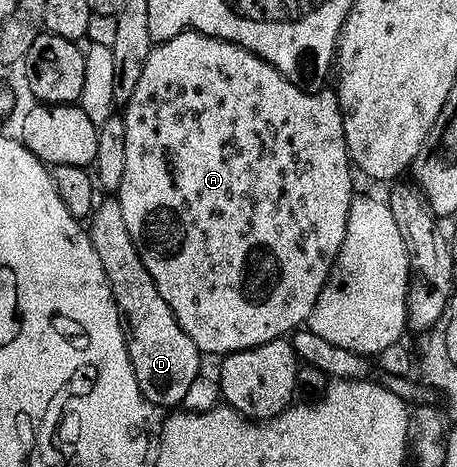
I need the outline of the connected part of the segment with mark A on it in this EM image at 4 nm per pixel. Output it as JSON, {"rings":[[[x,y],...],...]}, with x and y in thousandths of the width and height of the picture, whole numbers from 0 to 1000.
{"rings":[[[425,69],[389,73],[379,86],[341,96],[317,137],[317,154],[309,154],[300,197],[291,197],[287,218],[274,231],[274,385],[265,385],[256,430],[265,437],[265,454],[274,454],[282,505],[291,505],[291,522],[326,591],[335,591],[361,651],[370,651],[400,709],[446,762],[525,758],[530,749],[551,749],[637,719],[661,690],[665,696],[678,683],[711,608],[724,597],[724,580],[759,503],[768,426],[779,422],[781,407],[768,383],[772,349],[759,325],[751,236],[742,229],[740,208],[716,199],[674,201],[632,169],[617,167],[560,116],[512,99],[508,90],[451,81]]]}

